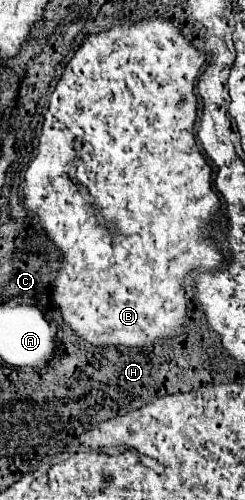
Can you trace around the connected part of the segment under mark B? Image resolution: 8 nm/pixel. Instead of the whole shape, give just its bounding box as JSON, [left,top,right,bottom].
[24,17,222,347]

